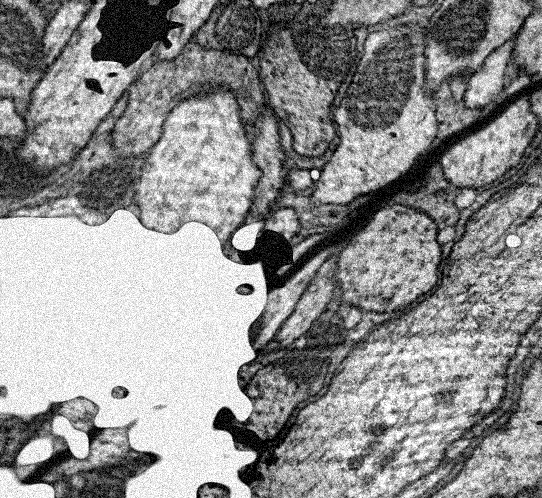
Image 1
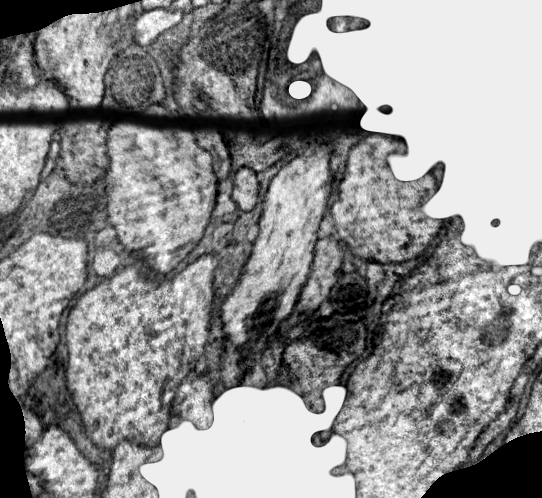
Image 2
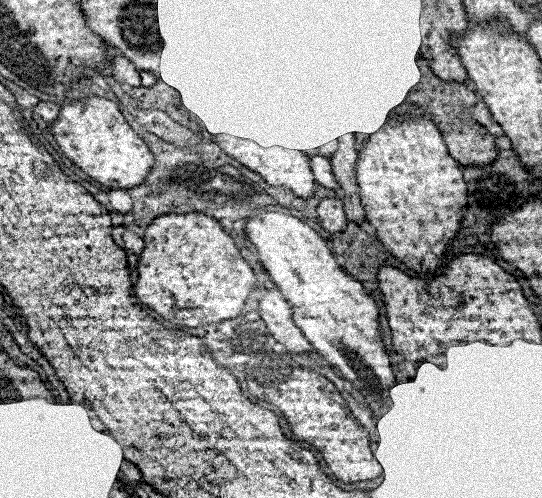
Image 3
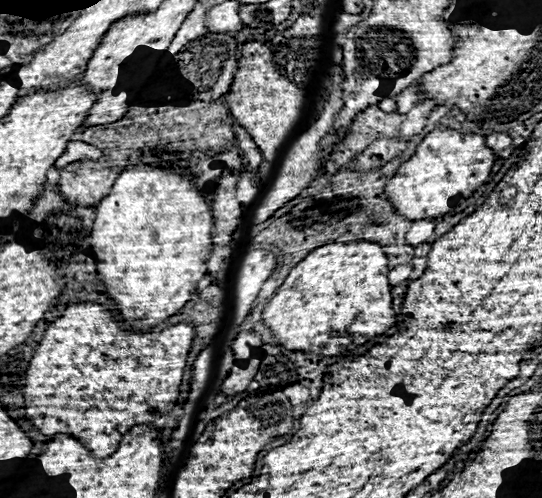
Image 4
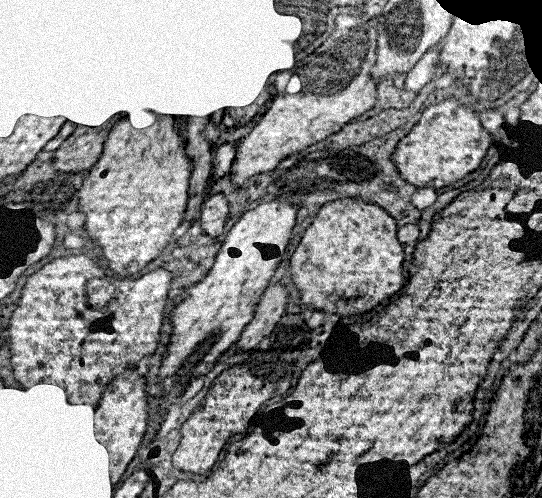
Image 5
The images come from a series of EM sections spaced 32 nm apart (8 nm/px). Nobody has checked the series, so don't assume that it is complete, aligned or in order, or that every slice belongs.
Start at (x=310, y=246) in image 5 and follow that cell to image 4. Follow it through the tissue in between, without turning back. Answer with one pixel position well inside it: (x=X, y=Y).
(x=329, y=300)

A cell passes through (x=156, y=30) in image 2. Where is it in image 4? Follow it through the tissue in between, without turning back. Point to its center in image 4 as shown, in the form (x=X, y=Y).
(x=225, y=17)

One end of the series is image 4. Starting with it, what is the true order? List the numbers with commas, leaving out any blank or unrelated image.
4, 3, 5, 1, 2

